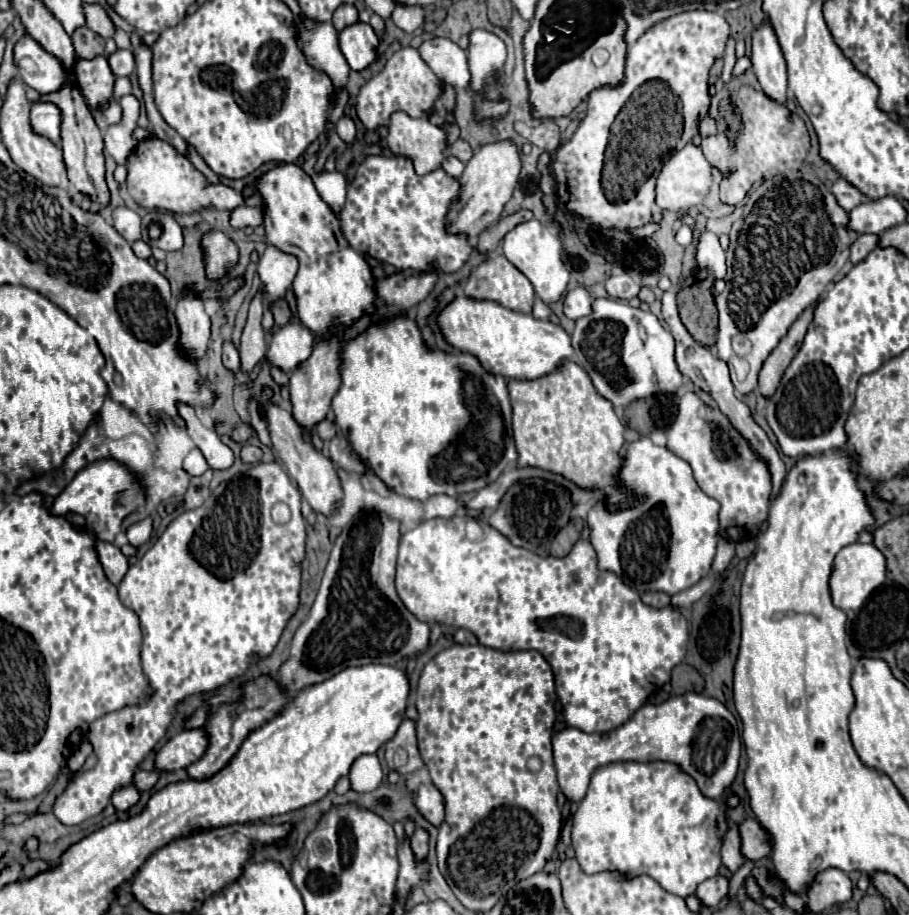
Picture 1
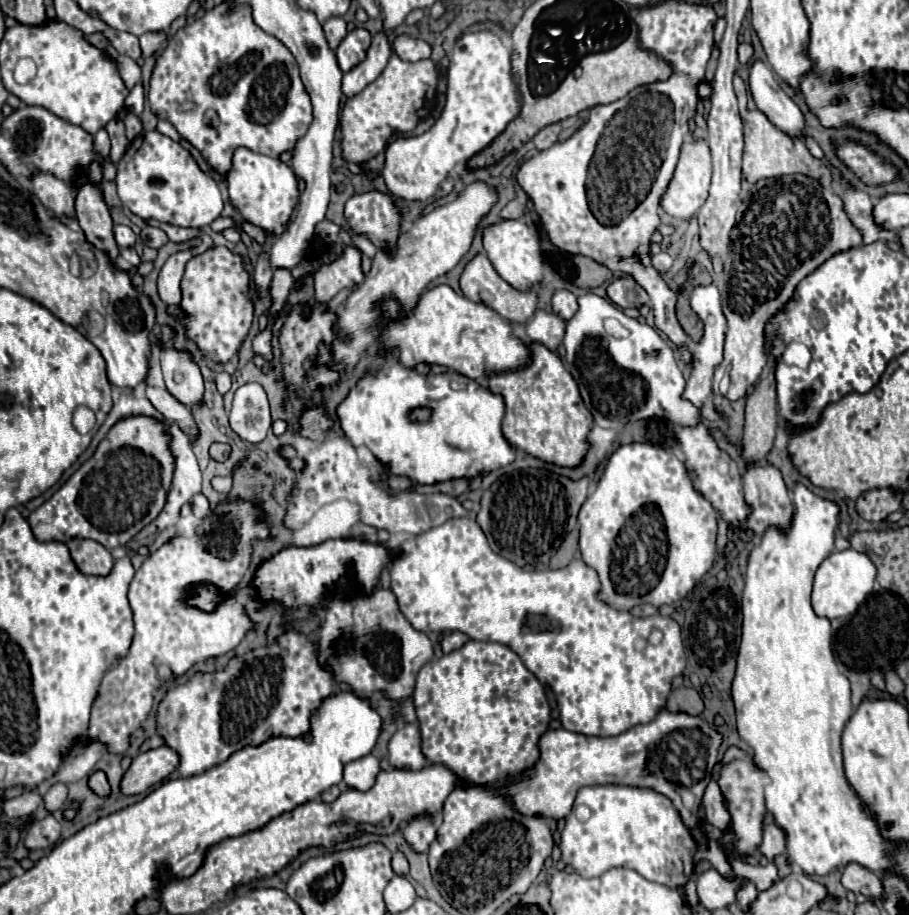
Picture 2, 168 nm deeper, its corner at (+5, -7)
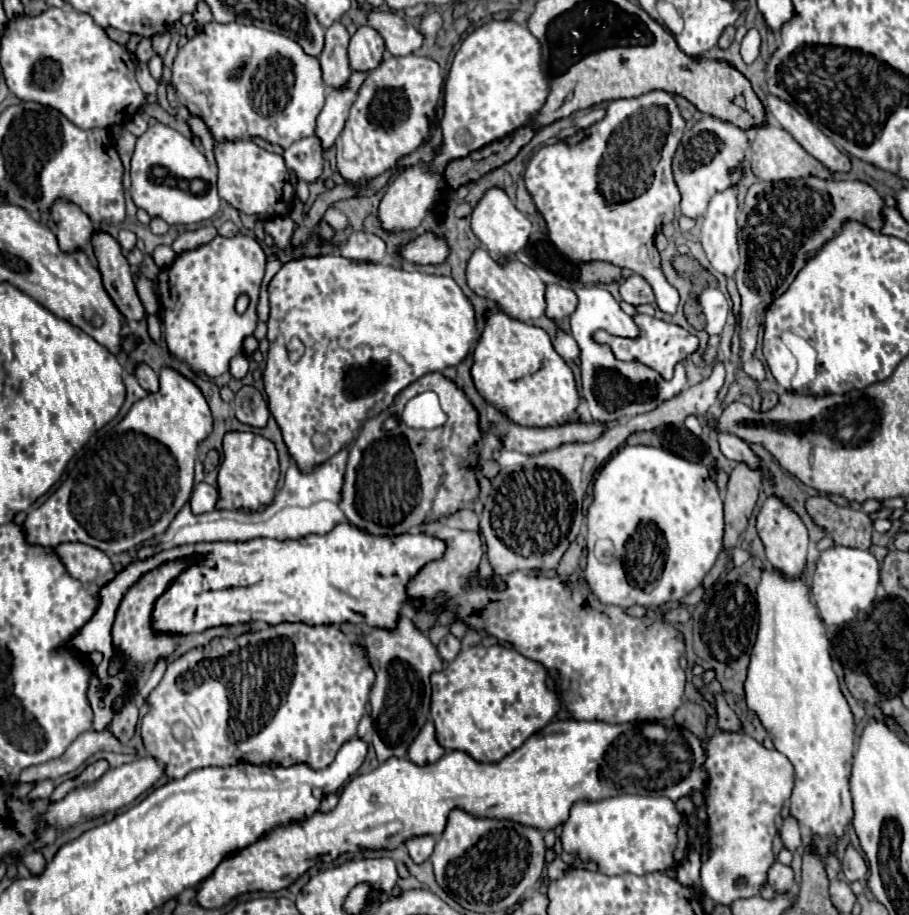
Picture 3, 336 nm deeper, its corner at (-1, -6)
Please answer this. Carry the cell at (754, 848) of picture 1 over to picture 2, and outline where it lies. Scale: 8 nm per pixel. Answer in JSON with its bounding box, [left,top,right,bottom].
[758,825,786,861]

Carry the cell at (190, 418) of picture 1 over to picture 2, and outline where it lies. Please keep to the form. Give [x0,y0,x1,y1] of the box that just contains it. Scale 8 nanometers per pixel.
[146,387,198,437]

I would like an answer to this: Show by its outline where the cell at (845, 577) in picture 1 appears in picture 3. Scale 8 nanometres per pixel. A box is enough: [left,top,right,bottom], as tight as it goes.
[812,546,878,626]

